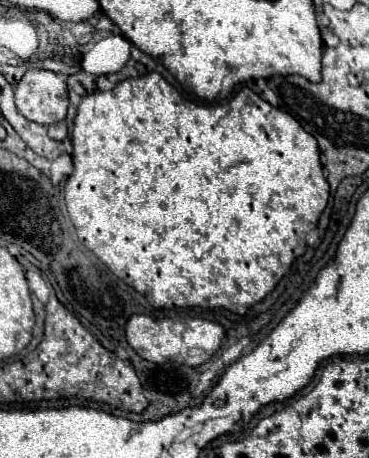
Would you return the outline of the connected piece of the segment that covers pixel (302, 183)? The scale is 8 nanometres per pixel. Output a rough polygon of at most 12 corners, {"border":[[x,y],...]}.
{"border":[[247,86],[83,98],[77,238],[158,309],[245,314],[329,202]]}

